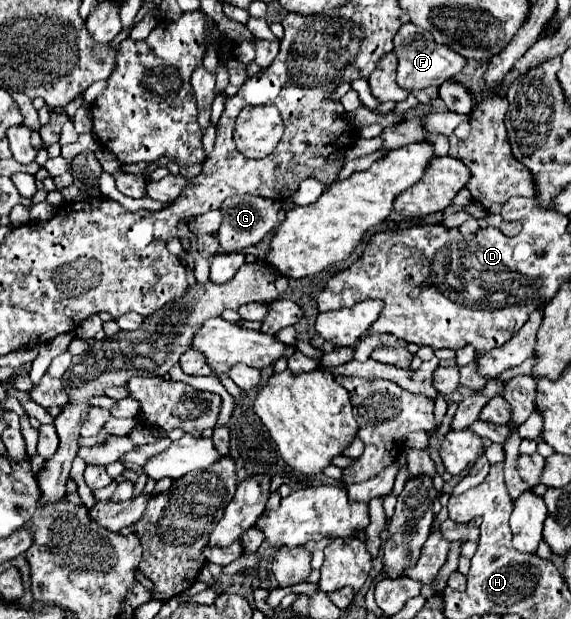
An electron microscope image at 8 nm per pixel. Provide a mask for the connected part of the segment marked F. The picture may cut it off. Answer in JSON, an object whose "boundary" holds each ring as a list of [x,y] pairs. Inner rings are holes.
{"boundary":[[[405,23],[397,31],[393,43],[395,43],[395,49],[393,51],[395,51],[397,59],[399,59],[397,83],[403,89],[407,89],[407,91],[411,91],[411,89],[425,89],[429,85],[439,87],[443,81],[453,79],[463,69],[463,65],[465,65],[465,59],[459,57],[451,47],[447,47],[443,43],[437,43],[431,37],[431,33],[427,33],[425,29],[419,29],[413,23]]]}

